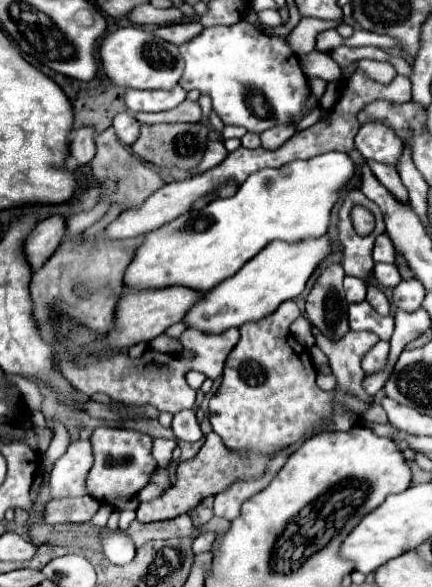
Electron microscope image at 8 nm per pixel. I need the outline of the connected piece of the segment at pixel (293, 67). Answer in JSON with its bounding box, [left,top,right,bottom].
[179,22,319,134]

